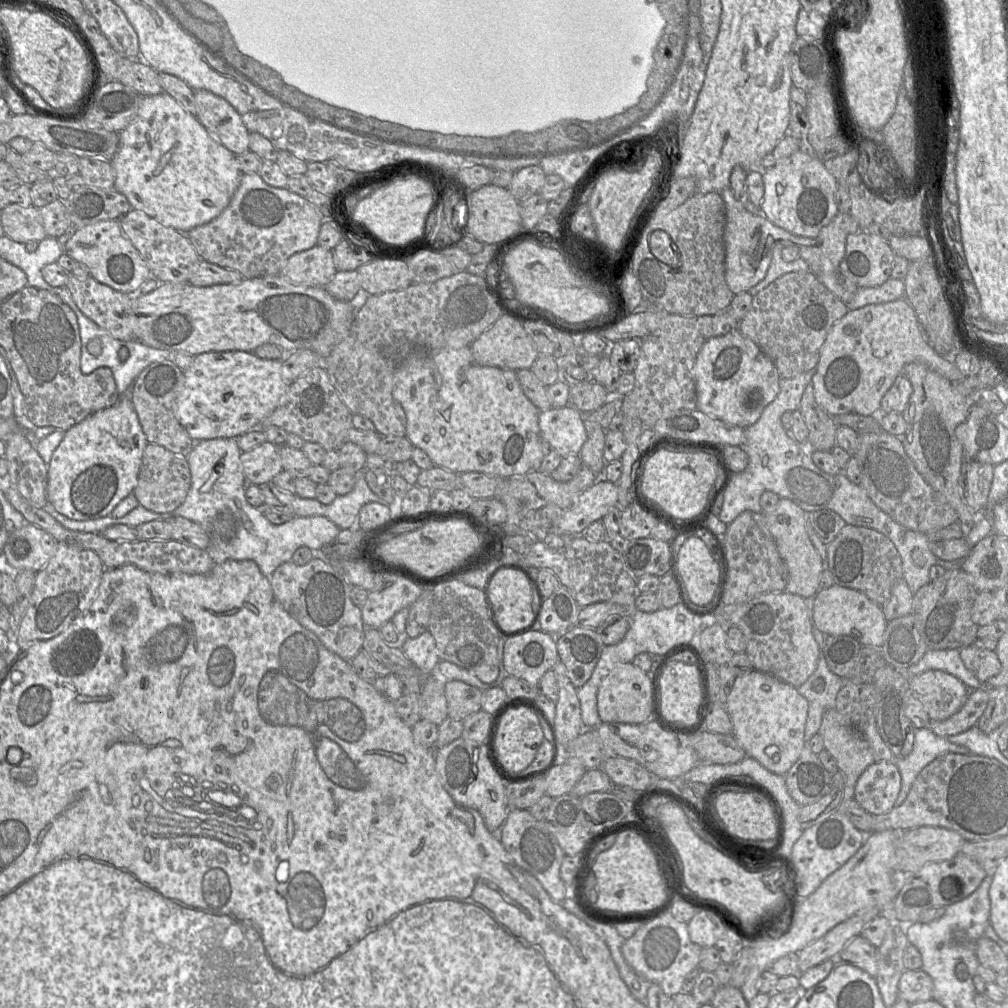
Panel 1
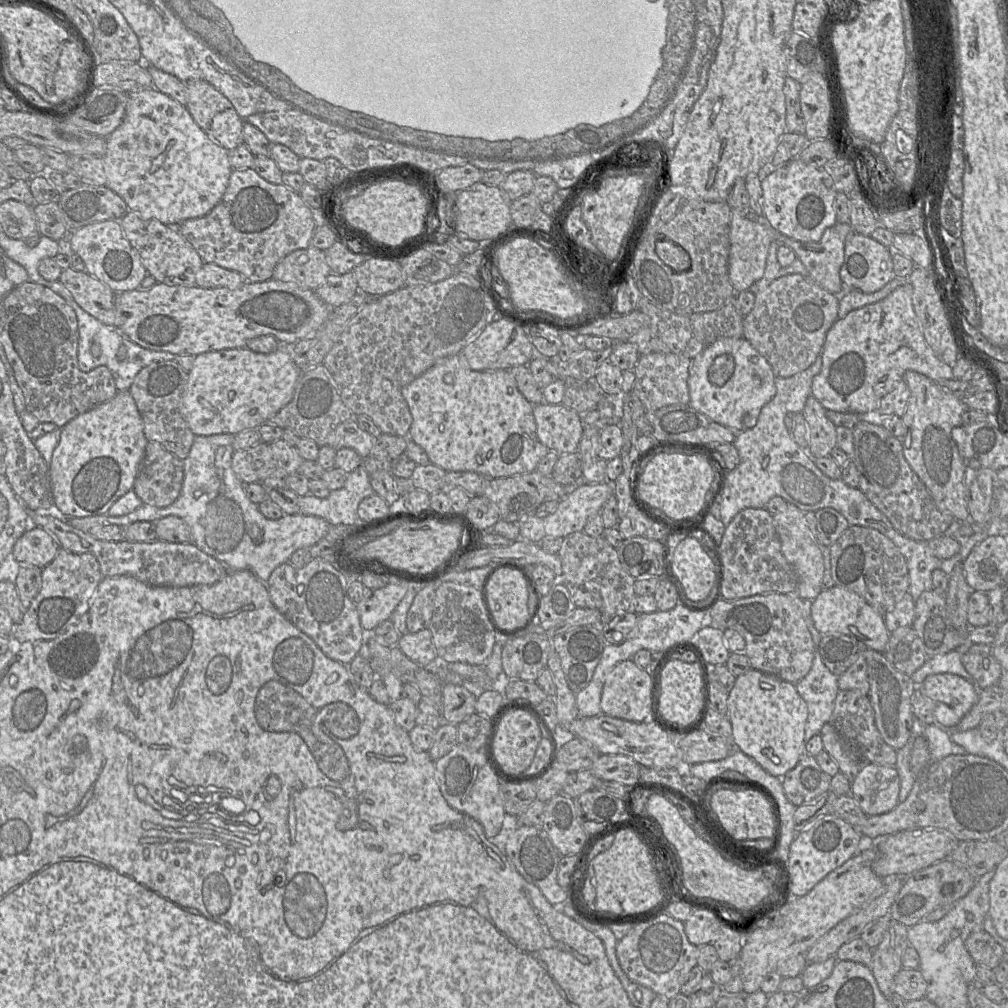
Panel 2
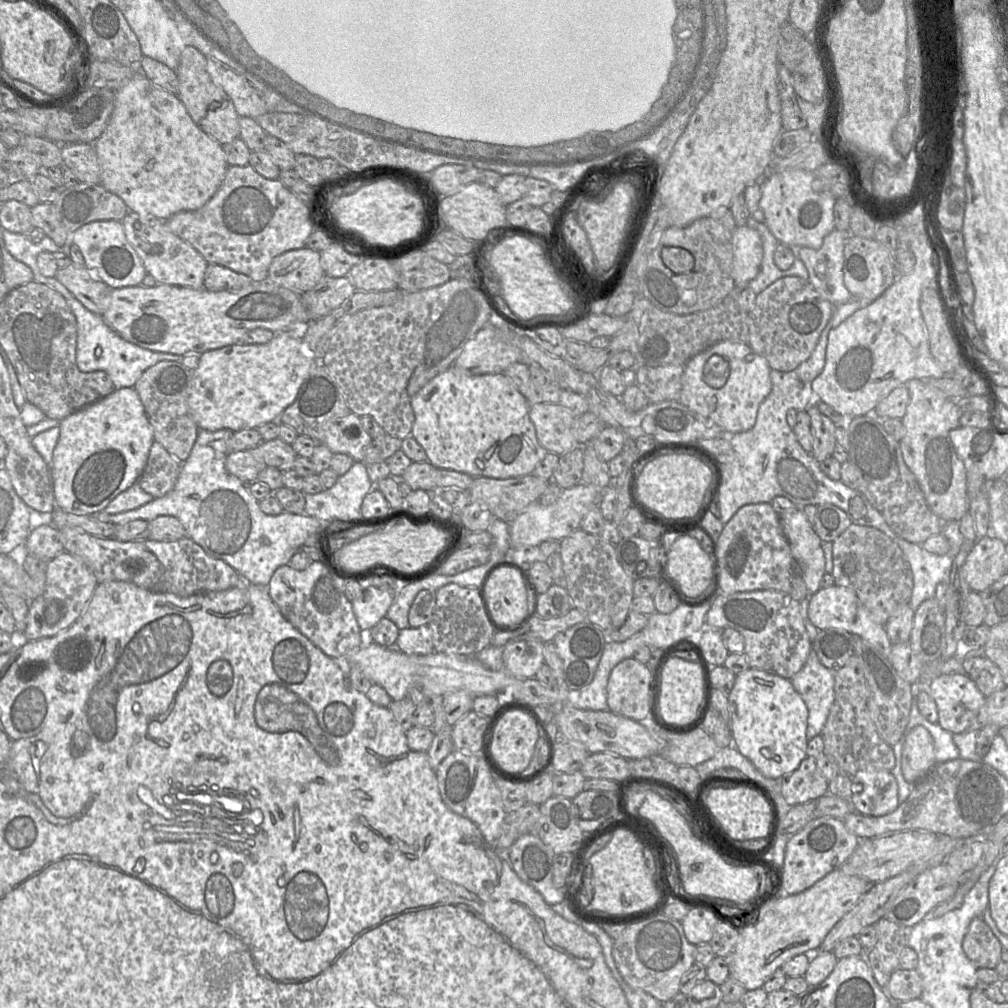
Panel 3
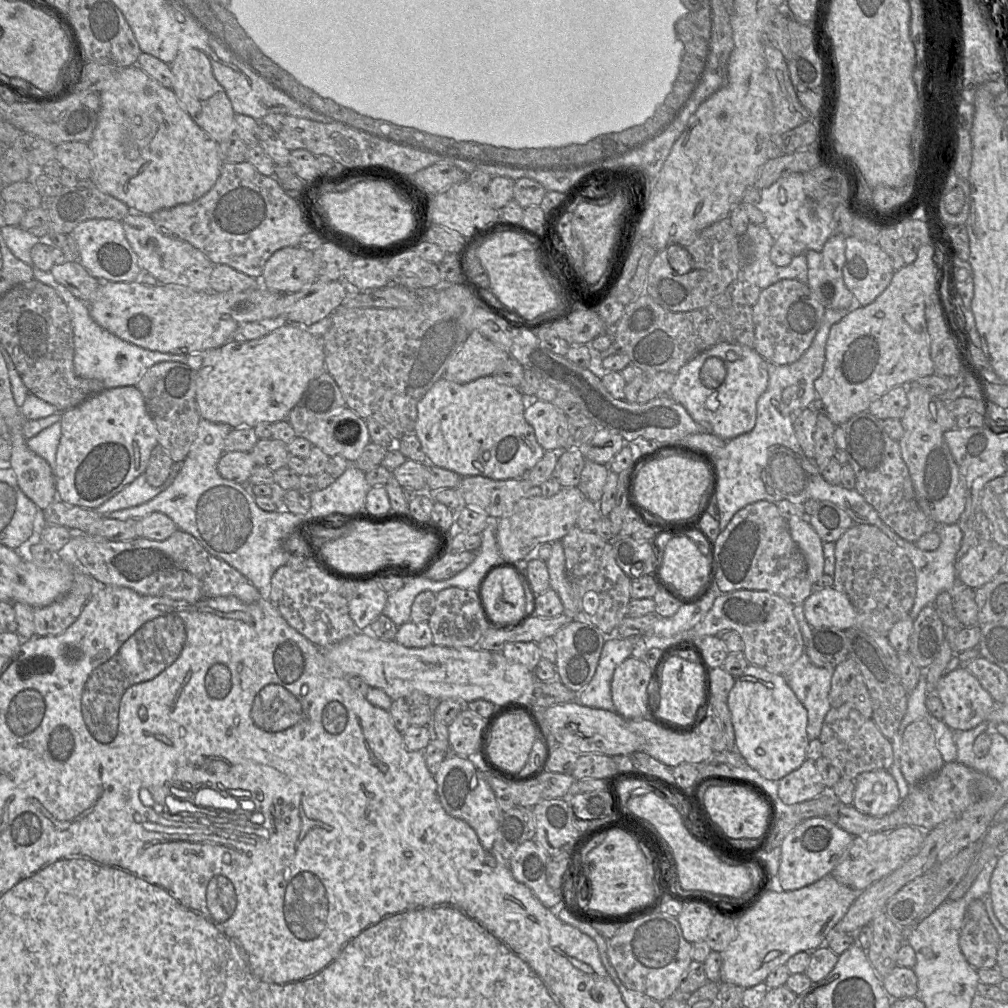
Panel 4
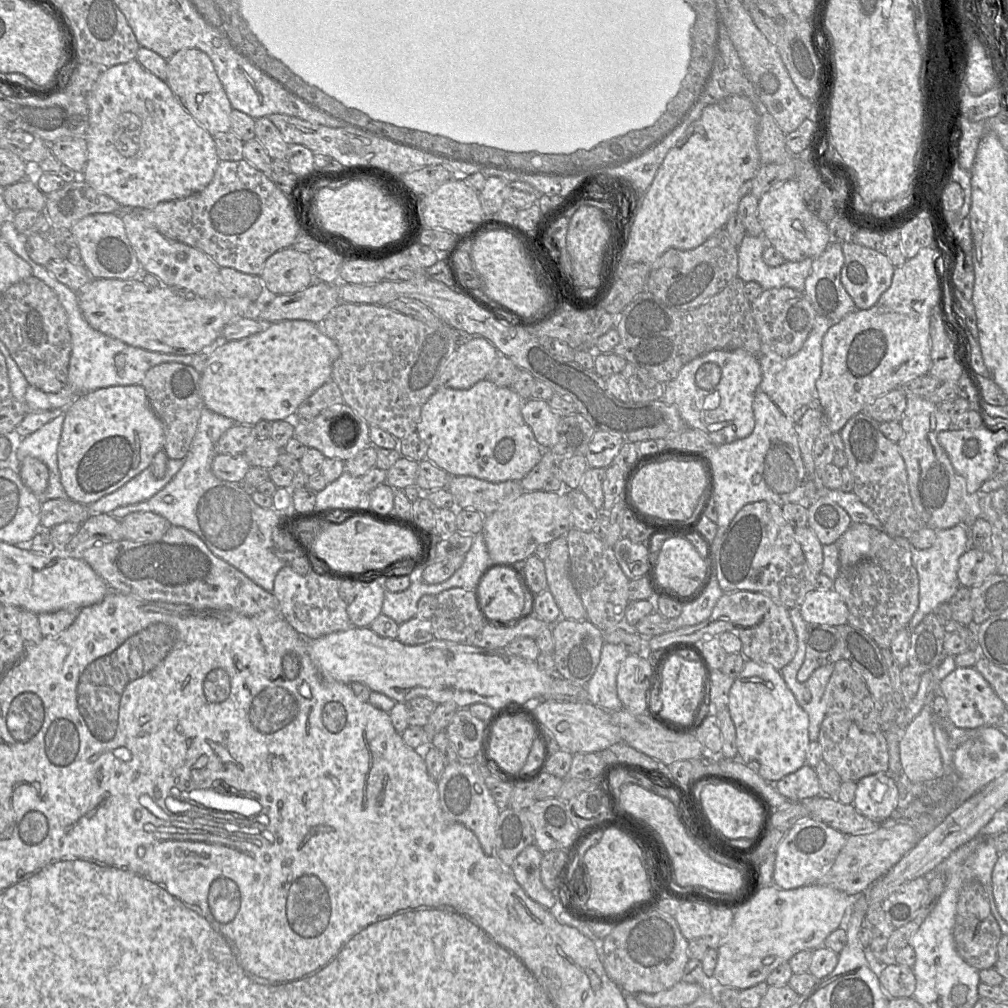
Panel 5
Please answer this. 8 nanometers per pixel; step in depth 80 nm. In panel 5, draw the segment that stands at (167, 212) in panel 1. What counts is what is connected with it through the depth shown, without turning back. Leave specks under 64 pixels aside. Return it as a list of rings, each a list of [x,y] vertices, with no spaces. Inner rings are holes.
[[[137,59],[104,69],[93,88],[85,95],[89,107],[89,126],[85,135],[88,143],[88,161],[83,174],[79,174],[97,192],[110,196],[121,205],[121,213],[130,208],[153,208],[158,203],[182,199],[203,190],[213,179],[220,159],[213,136],[186,111],[173,94],[169,85],[145,70]]]

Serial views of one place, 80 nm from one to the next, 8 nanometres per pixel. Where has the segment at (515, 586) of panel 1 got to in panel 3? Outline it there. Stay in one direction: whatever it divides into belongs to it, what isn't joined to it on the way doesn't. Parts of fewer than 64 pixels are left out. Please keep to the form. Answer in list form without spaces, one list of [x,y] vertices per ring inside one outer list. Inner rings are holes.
[[[500,567],[491,574],[484,599],[490,617],[498,625],[519,622],[528,609],[527,590],[520,573],[512,567]]]

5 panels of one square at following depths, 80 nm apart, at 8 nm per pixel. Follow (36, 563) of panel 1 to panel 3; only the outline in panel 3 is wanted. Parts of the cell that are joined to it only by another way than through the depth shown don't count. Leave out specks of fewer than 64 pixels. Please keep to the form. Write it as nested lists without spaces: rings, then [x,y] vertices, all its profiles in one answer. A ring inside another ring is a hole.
[[[44,524],[35,528],[25,542],[28,554],[33,554],[44,560],[52,560],[64,551],[62,535],[51,524]]]

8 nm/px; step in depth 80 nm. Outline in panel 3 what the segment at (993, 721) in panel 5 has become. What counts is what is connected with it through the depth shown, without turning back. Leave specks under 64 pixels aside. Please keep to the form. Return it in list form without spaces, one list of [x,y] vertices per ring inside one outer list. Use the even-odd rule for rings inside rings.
[[[963,674],[933,678],[928,684],[928,693],[937,706],[937,723],[951,734],[969,730],[986,701],[975,682]]]

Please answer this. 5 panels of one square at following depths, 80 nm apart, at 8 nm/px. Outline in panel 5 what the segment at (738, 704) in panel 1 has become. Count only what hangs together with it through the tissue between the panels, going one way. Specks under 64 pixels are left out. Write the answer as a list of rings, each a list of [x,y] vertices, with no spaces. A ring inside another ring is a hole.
[[[745,659],[744,667],[734,679],[729,692],[728,710],[736,730],[736,745],[739,759],[755,768],[758,774],[771,784],[791,774],[806,764],[810,744],[809,717],[798,704],[787,686],[780,670],[770,664]]]

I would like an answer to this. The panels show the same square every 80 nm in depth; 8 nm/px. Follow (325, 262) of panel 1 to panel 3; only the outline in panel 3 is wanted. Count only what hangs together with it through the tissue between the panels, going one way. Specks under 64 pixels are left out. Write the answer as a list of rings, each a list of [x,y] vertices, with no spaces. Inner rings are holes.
[[[305,246],[276,256],[269,266],[266,279],[296,293],[304,293],[324,276],[320,253]]]

